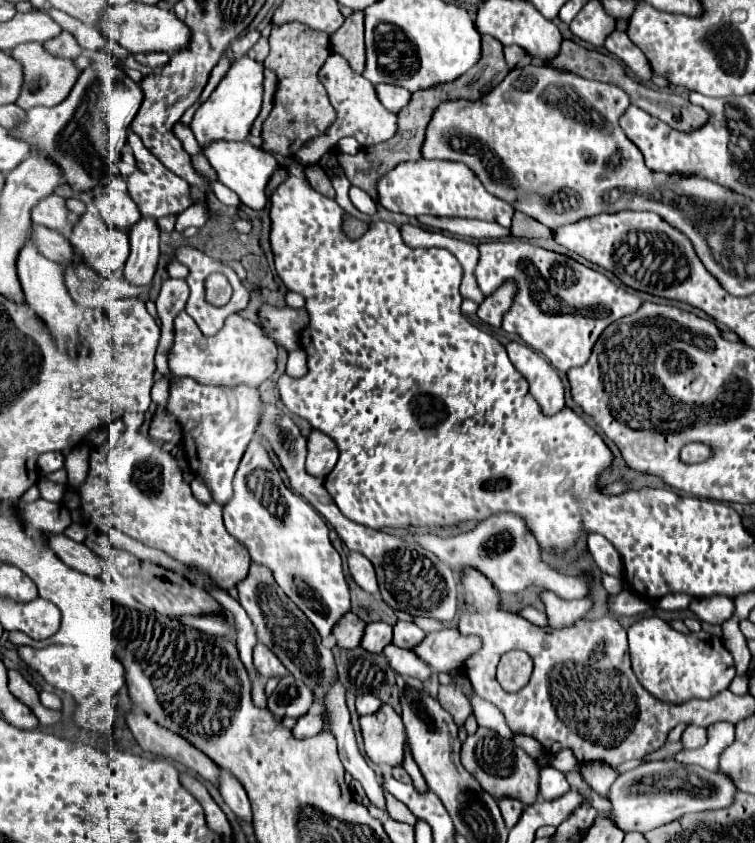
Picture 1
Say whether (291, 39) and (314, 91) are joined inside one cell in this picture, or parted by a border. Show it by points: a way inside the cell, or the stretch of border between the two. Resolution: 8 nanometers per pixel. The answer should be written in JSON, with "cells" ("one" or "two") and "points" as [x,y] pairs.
{"cells":"one","points":[[300,65]]}

